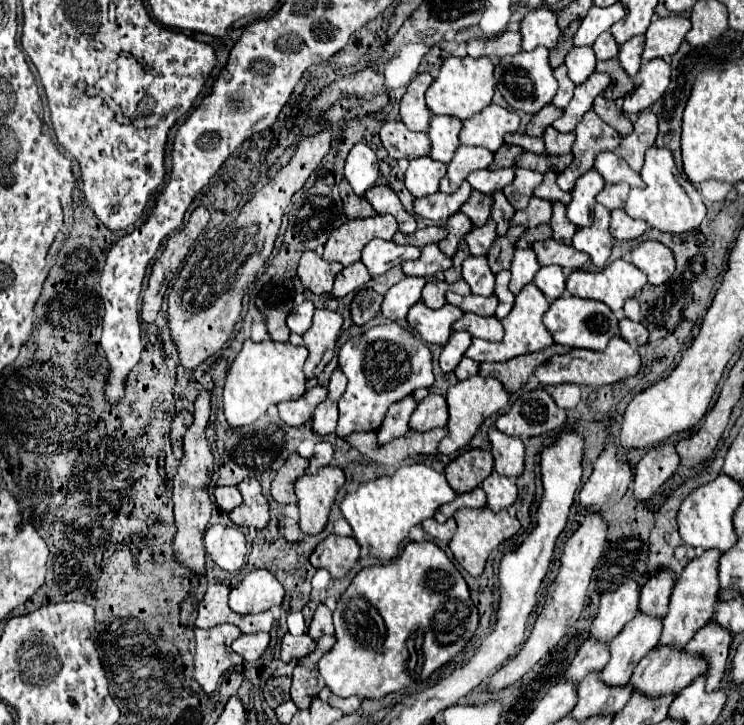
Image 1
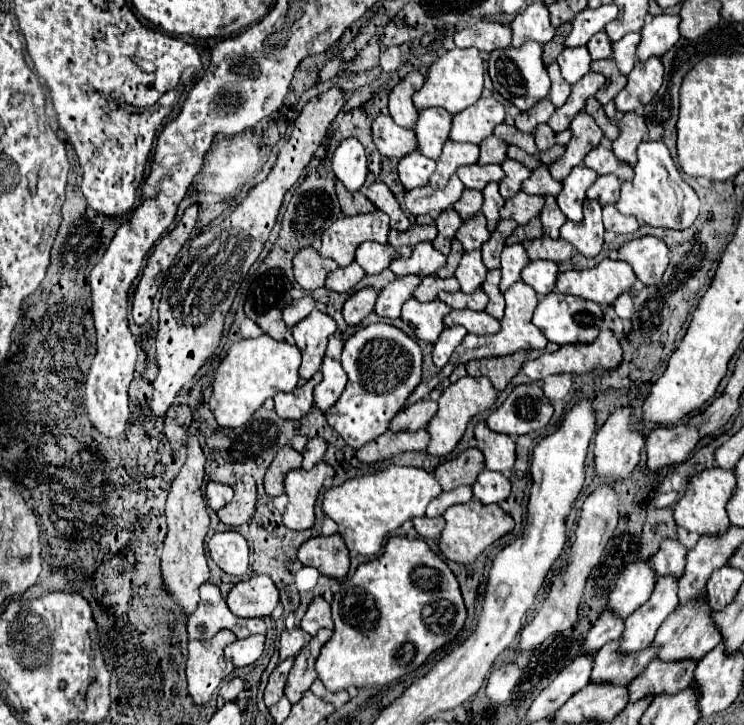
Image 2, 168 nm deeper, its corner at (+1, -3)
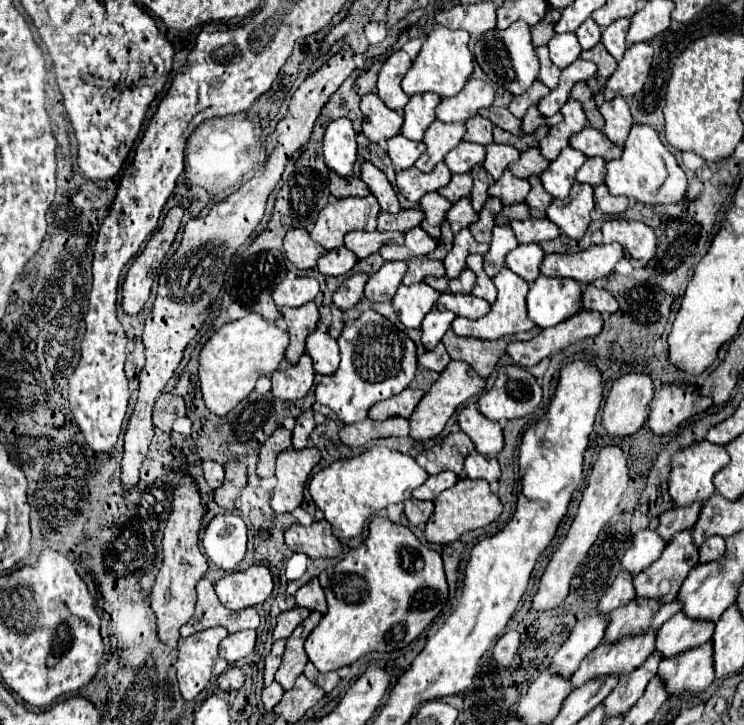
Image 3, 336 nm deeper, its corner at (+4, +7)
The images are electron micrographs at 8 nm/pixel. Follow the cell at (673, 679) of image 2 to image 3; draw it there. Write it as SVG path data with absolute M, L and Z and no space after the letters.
M680 611L658 631L656 649L662 653L662 657L672 657L710 641L712 633L714 625L706 625L706 621L690 621L688 617L682 617Z

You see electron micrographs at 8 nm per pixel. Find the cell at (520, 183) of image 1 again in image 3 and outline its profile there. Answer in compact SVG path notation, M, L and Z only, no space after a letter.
M490 143L490 145L486 145L486 161L482 165L494 179L498 179L502 175L502 171L510 163L514 163L518 157L520 157L520 151L516 147Z

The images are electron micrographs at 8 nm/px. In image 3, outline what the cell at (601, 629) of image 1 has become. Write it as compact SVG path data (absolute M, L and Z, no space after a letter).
M656 529L636 531L632 537L630 549L624 553L622 569L632 575L638 575L640 571L650 567L662 555L664 547L666 547L666 541L662 541L662 537L660 537L660 533L656 533Z

